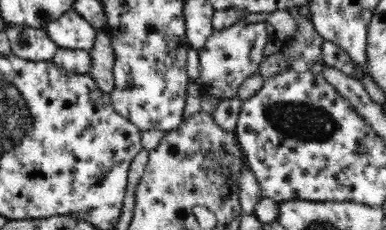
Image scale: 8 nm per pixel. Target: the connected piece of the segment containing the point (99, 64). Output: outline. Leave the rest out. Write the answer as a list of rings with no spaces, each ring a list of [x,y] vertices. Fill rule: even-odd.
[[[98,29],[98,38],[96,38],[96,42],[94,42],[89,53],[92,57],[90,76],[96,81],[100,90],[111,94],[112,90],[116,88],[114,78],[115,52],[110,35],[106,30]]]

